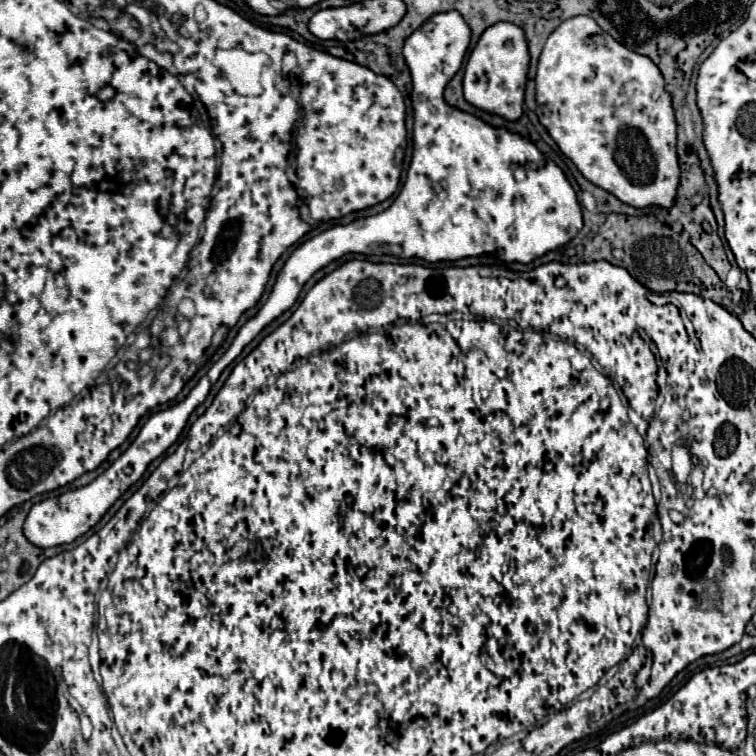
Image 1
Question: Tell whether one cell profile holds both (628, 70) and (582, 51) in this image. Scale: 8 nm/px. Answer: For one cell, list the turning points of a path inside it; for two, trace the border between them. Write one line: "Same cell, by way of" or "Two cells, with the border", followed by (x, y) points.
Same cell, by way of (605, 65)

